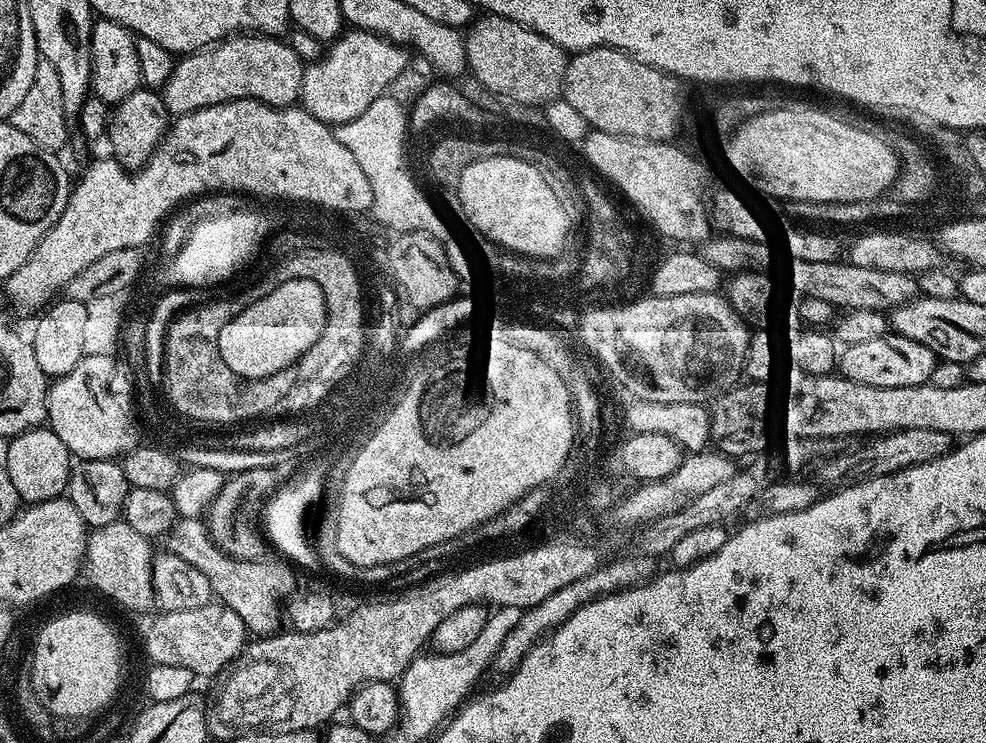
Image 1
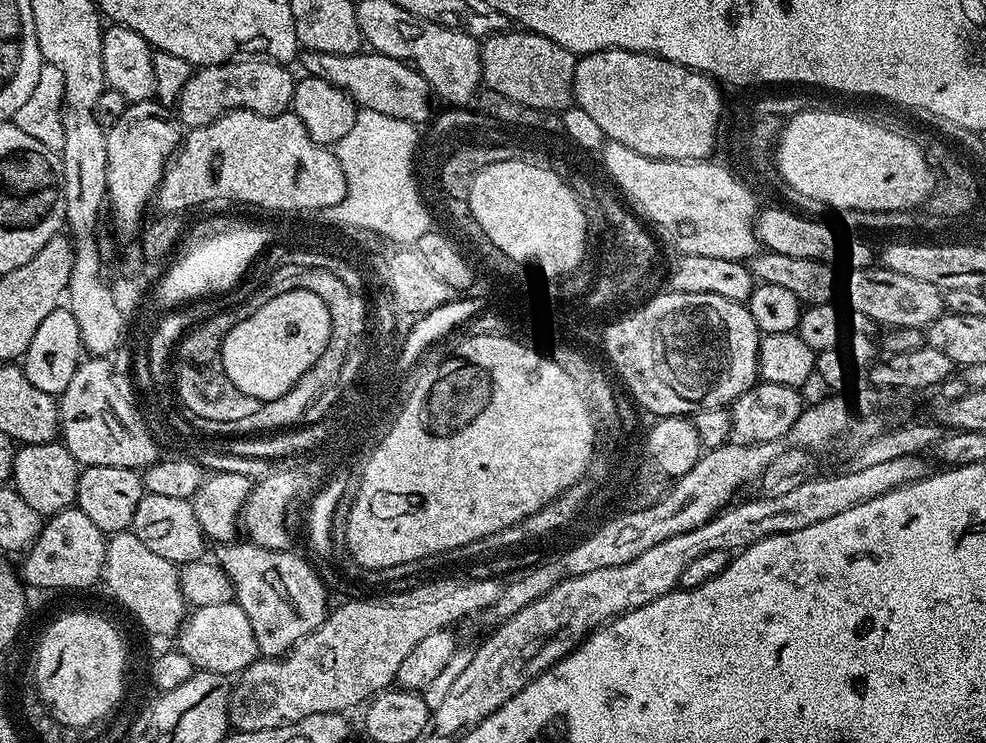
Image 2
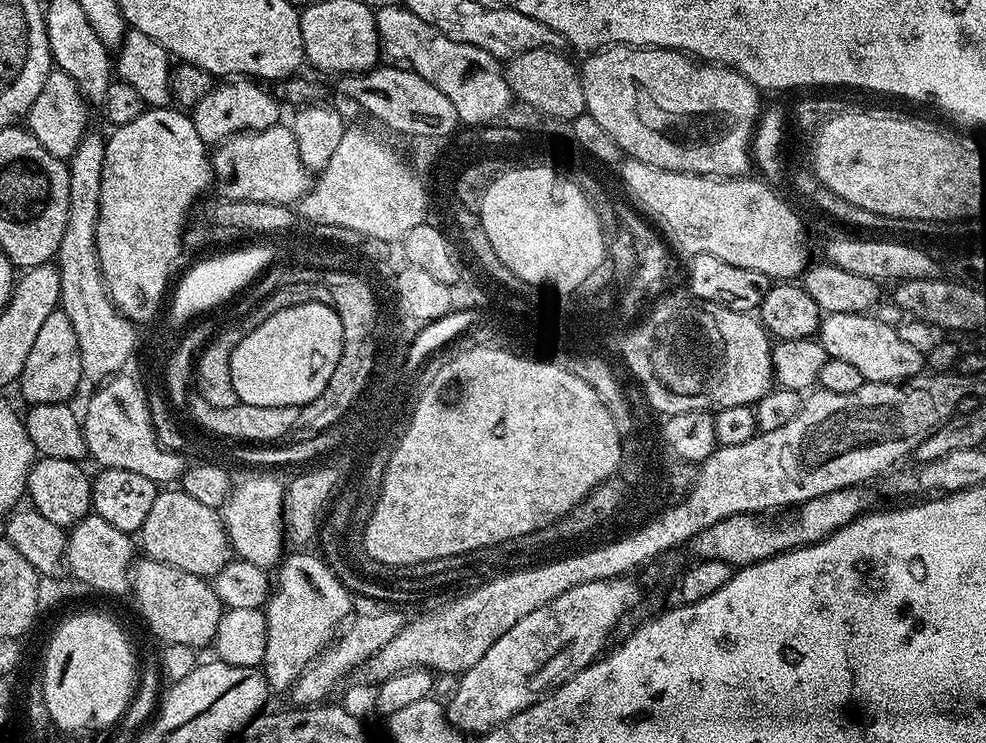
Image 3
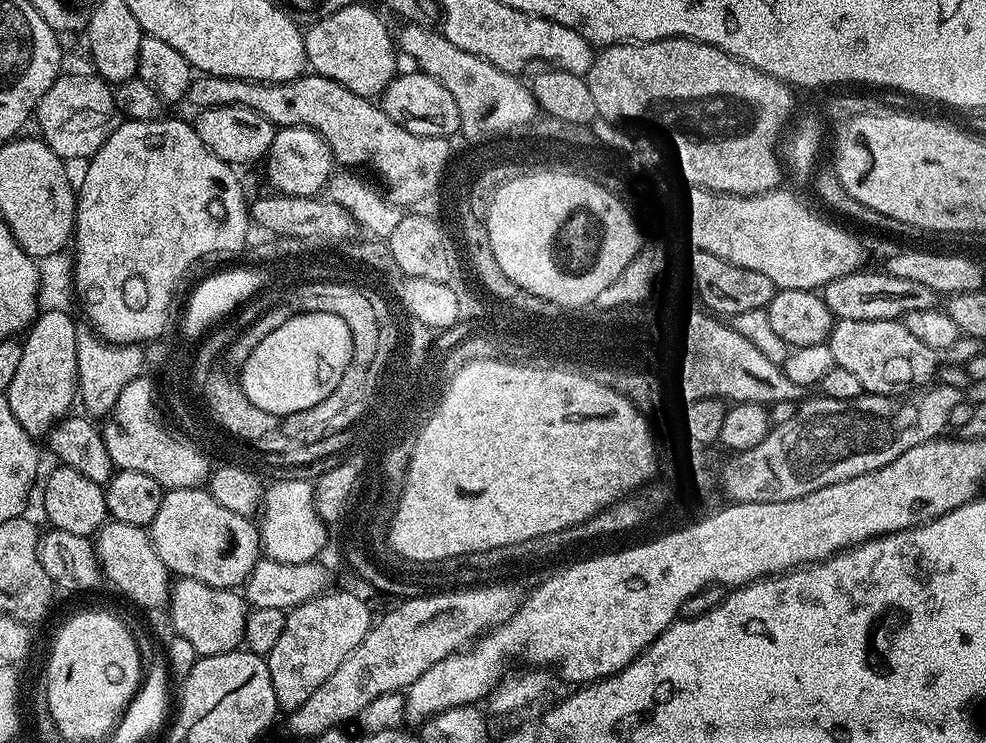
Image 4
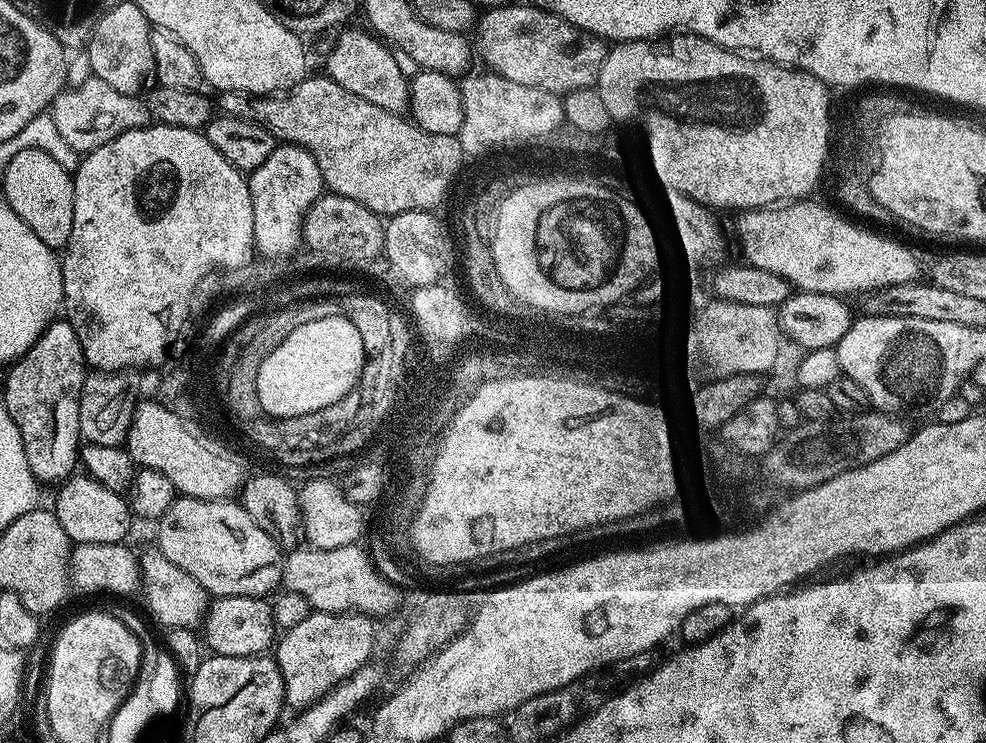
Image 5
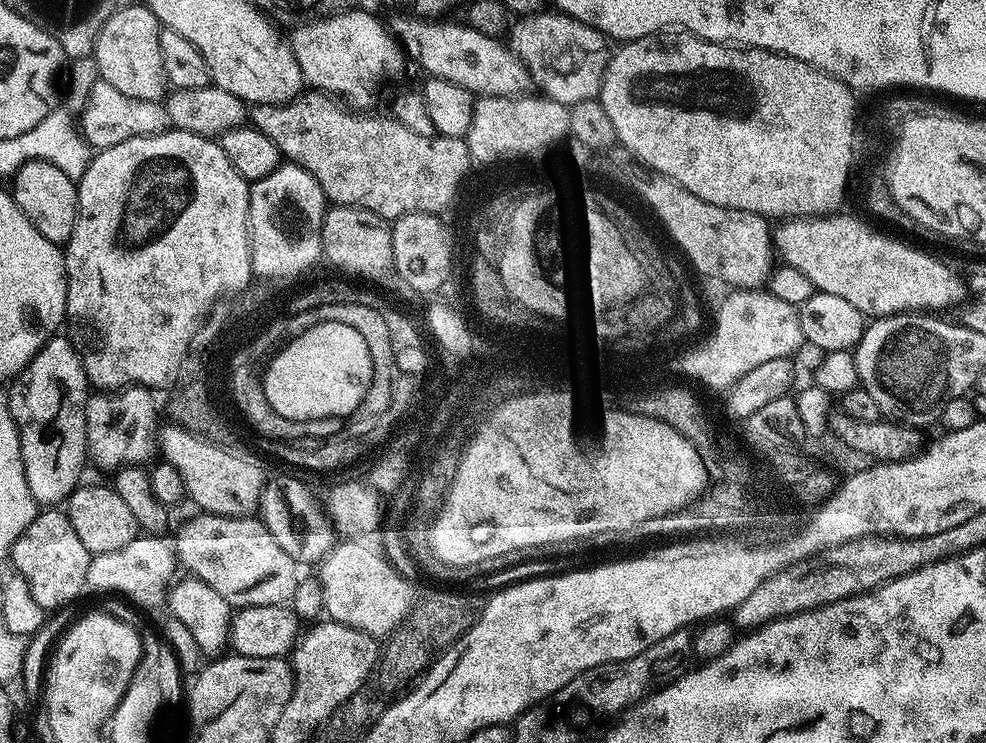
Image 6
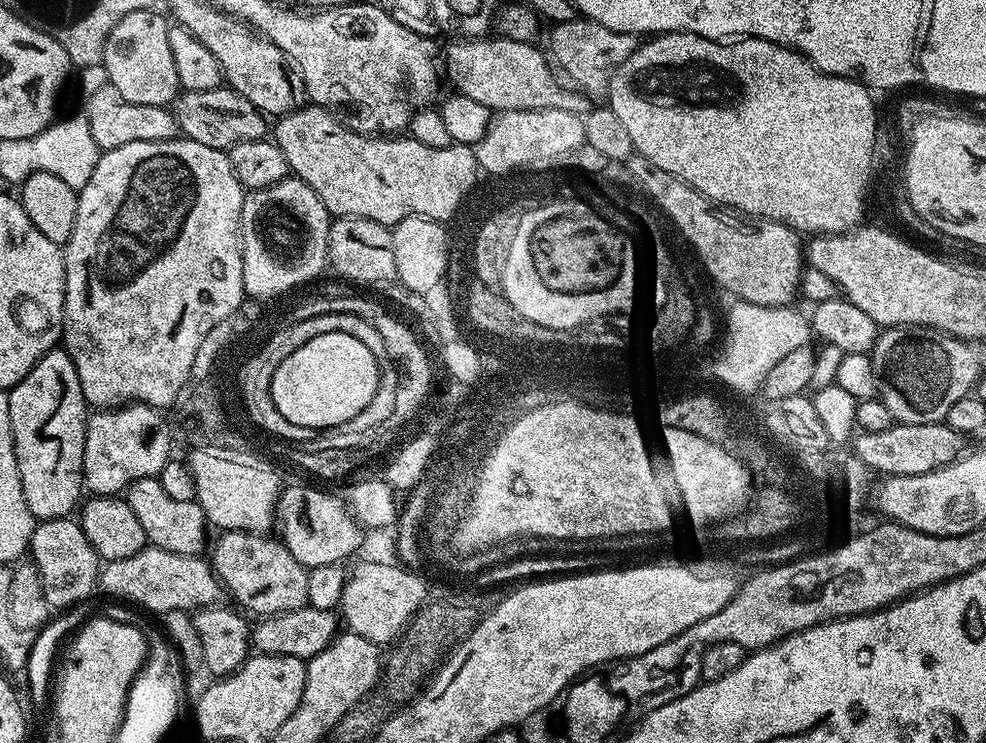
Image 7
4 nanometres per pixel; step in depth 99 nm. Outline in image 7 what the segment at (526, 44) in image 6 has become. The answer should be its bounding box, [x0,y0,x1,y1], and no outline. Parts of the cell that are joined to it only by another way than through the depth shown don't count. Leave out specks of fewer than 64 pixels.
[547,18,638,98]

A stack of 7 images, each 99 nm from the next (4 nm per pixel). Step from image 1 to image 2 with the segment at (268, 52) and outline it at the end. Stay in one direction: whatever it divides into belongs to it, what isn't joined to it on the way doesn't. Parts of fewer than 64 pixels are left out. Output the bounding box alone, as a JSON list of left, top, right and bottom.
[175,58,296,130]

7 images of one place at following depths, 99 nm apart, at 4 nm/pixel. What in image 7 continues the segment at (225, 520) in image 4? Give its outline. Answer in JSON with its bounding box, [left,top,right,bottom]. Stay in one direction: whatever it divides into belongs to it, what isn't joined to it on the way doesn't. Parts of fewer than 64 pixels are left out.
[211,531,309,618]

